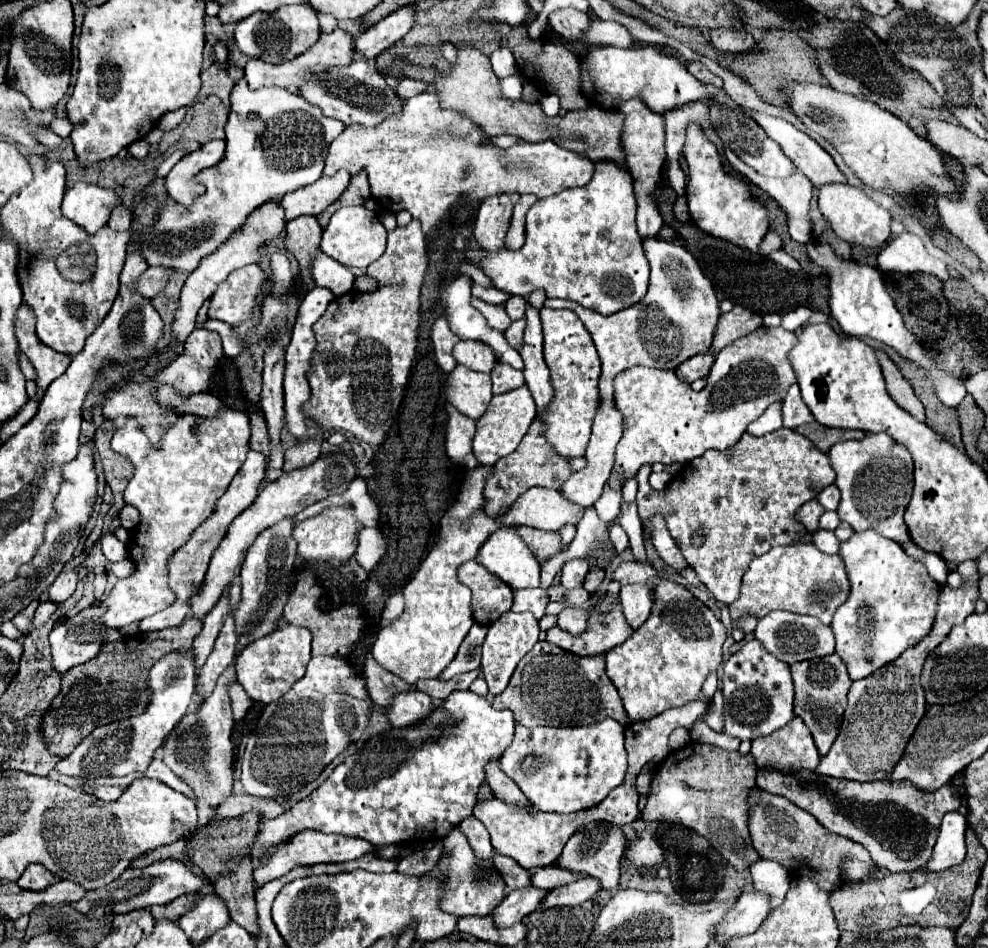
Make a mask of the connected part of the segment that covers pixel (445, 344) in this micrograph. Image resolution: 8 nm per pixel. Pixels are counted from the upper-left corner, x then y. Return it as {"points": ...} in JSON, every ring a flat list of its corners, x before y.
{"points":[[438,316,434,326,432,326,432,342,434,342,434,352,436,352,436,360,438,360,438,366,450,374,454,368,456,368,456,360,452,356,452,348,460,341,458,336,450,330,448,326,448,318,446,316]]}

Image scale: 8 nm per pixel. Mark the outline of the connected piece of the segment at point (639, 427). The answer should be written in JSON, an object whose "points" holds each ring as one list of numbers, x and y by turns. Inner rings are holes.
{"points":[[782,326,766,328,734,340,728,344,718,356,708,374,708,384,704,390,694,392,690,384,678,380,674,370,658,370,648,366,632,366,616,376,614,380,614,396,616,406,624,414,624,436,616,446,616,466,624,474,624,478,636,476,642,464,688,464,690,460,702,456,706,450,726,450,734,446,740,436,746,432,748,424,754,422,770,404,784,400,788,388,796,382,796,374,788,360,788,352,796,346,796,334,784,330]]}

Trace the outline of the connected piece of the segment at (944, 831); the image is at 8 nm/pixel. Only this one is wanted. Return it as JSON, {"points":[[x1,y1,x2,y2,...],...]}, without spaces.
{"points":[[948,812,942,820,938,842,934,846,934,854,926,870,940,872,960,864,966,858,964,834,966,834,966,816,958,812]]}

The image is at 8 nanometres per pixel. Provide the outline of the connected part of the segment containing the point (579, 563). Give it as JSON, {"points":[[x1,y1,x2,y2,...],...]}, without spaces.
{"points":[[578,558,578,560,570,560,564,564,562,568,562,586,566,590,572,590,572,588,580,588,584,584,584,578,588,574,590,566,586,560]]}

